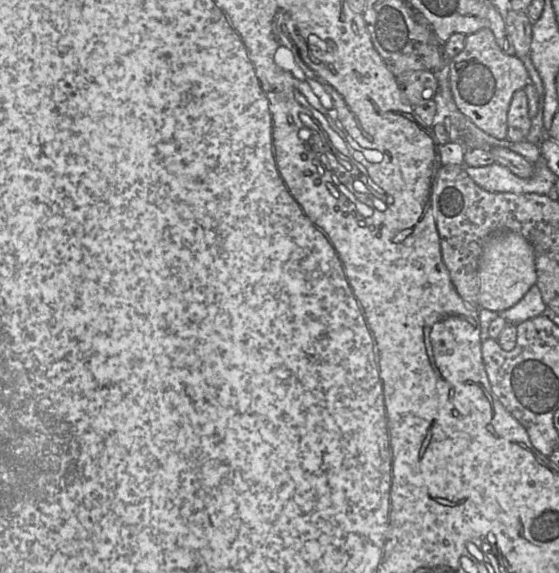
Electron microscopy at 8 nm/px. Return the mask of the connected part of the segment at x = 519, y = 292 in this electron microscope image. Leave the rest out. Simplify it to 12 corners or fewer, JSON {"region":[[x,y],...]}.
{"region":[[522,235],[488,236],[478,262],[478,308],[500,313],[536,284]]}

